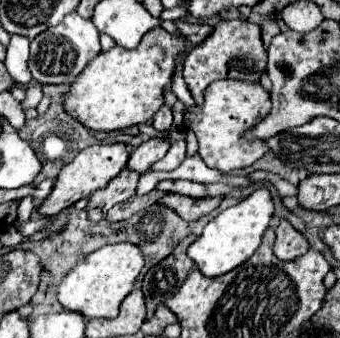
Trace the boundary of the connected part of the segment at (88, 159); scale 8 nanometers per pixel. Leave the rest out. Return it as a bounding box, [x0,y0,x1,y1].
[39,142,129,216]

